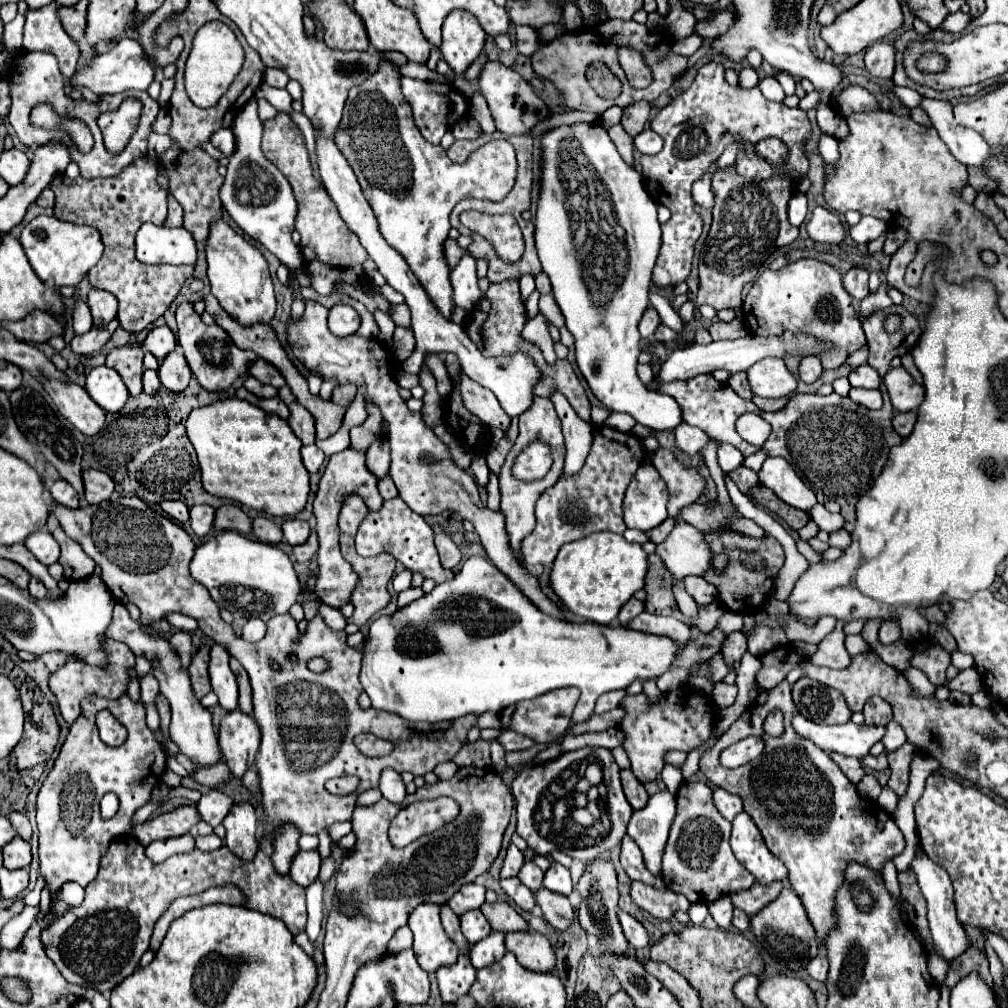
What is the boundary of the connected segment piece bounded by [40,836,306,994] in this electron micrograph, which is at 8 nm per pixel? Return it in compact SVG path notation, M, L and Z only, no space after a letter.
M120 836L112 840L108 852L102 856L98 876L86 886L84 902L52 920L40 934L40 940L46 948L46 956L52 958L68 982L108 994L138 968L142 954L150 946L154 922L172 900L228 884L240 888L246 908L282 920L292 934L304 932L304 888L294 884L290 876L276 874L270 858L262 850L252 862L236 858L222 846L214 852L200 852L194 848L190 854L172 856L162 864L152 864L144 854L144 846L134 836Z

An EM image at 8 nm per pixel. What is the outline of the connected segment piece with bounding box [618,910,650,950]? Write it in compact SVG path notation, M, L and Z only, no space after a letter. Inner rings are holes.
M620 910L618 912L618 918L620 918L620 924L622 924L622 930L624 930L624 936L628 938L630 946L636 948L636 950L642 950L644 946L650 944L650 936L648 936L648 930L636 920L632 918L628 912Z

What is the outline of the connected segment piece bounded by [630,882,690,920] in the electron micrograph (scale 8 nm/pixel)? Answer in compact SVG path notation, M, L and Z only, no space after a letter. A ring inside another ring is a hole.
M632 882L630 896L632 896L632 902L636 902L642 910L646 910L652 916L662 918L662 920L670 920L676 910L688 912L688 908L690 908L690 902L686 896L680 896L668 888L654 890L640 882Z

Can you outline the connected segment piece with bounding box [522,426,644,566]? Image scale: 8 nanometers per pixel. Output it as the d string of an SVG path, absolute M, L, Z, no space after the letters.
M600 426L594 430L594 440L586 464L578 476L560 476L560 480L542 492L536 502L536 528L522 542L524 560L534 566L548 566L554 562L558 550L566 542L586 538L596 532L624 534L626 526L622 520L622 498L624 490L644 460L644 444L634 434Z

